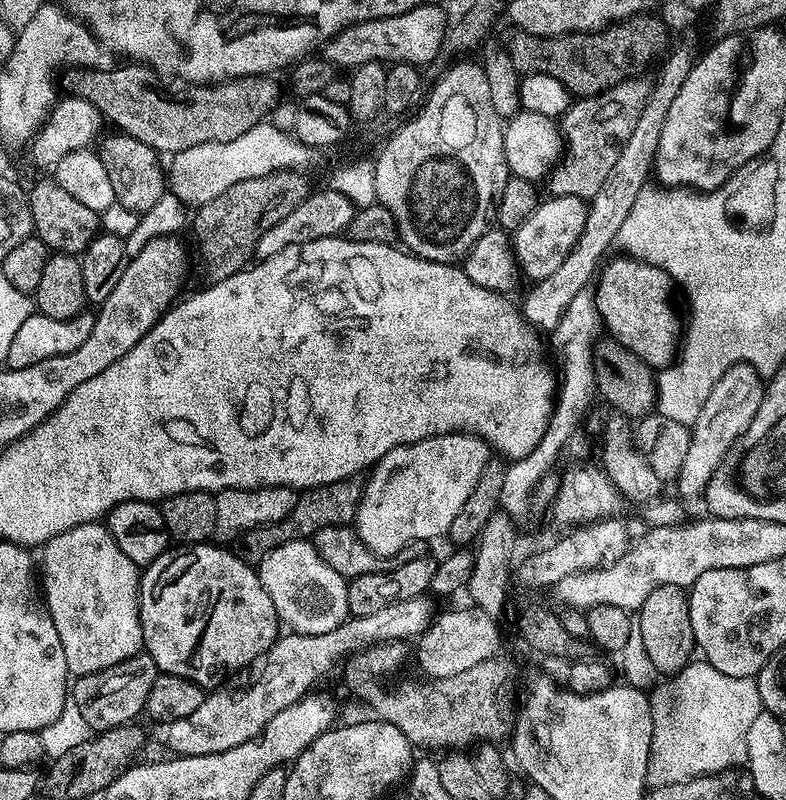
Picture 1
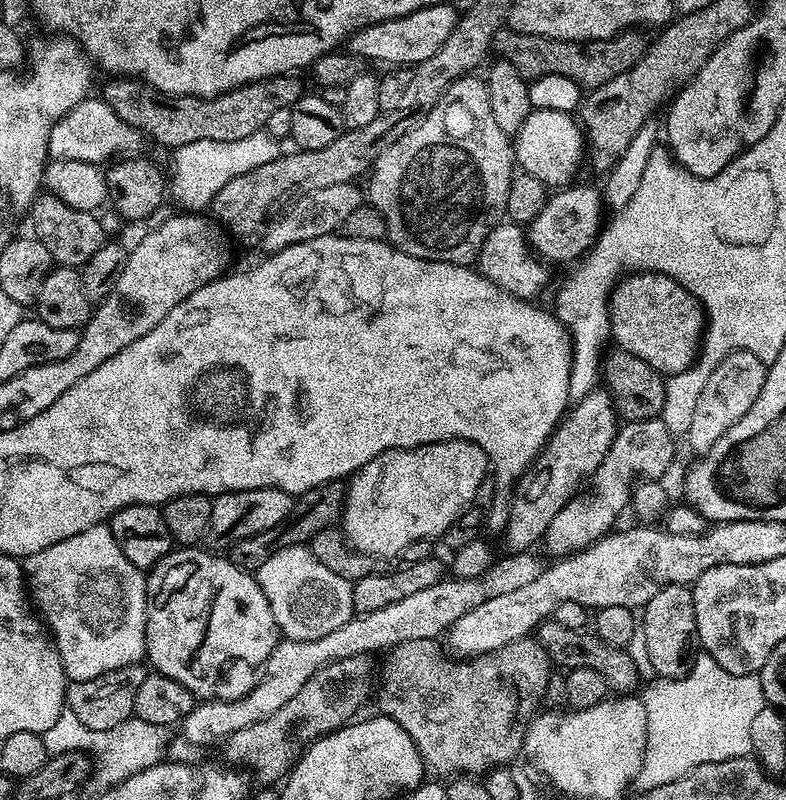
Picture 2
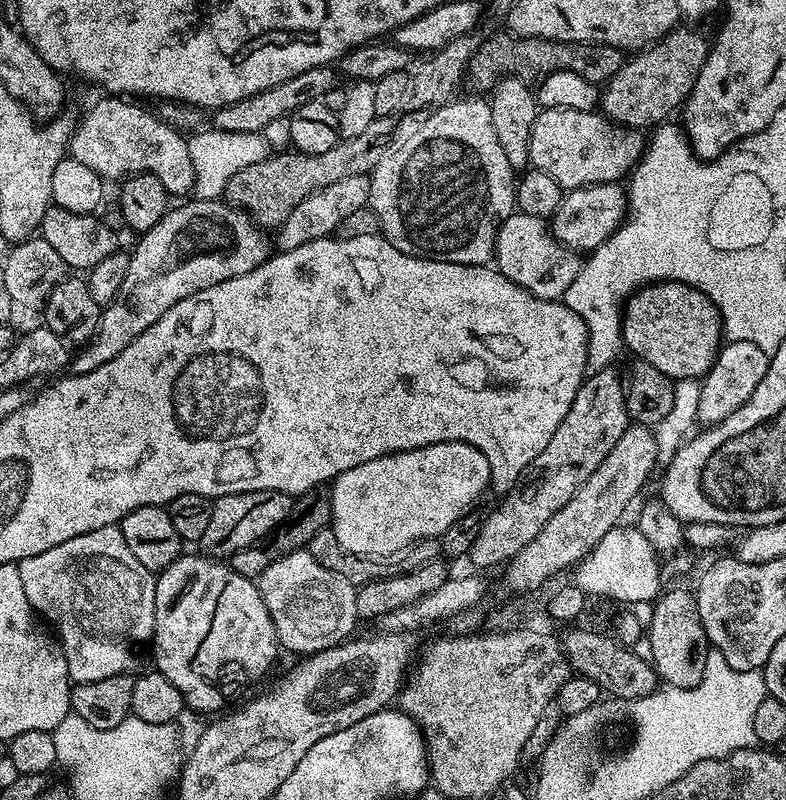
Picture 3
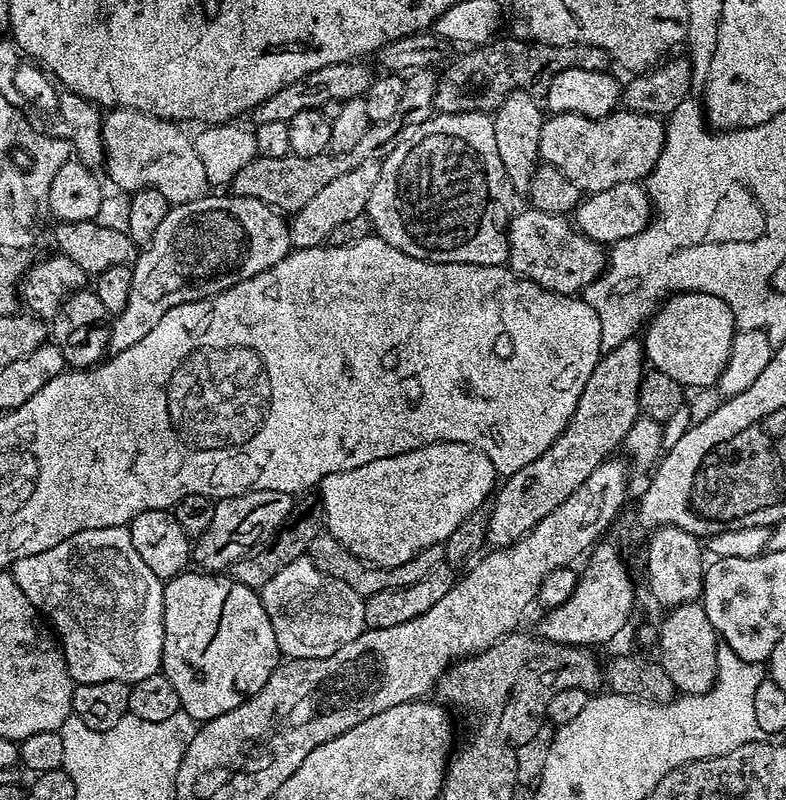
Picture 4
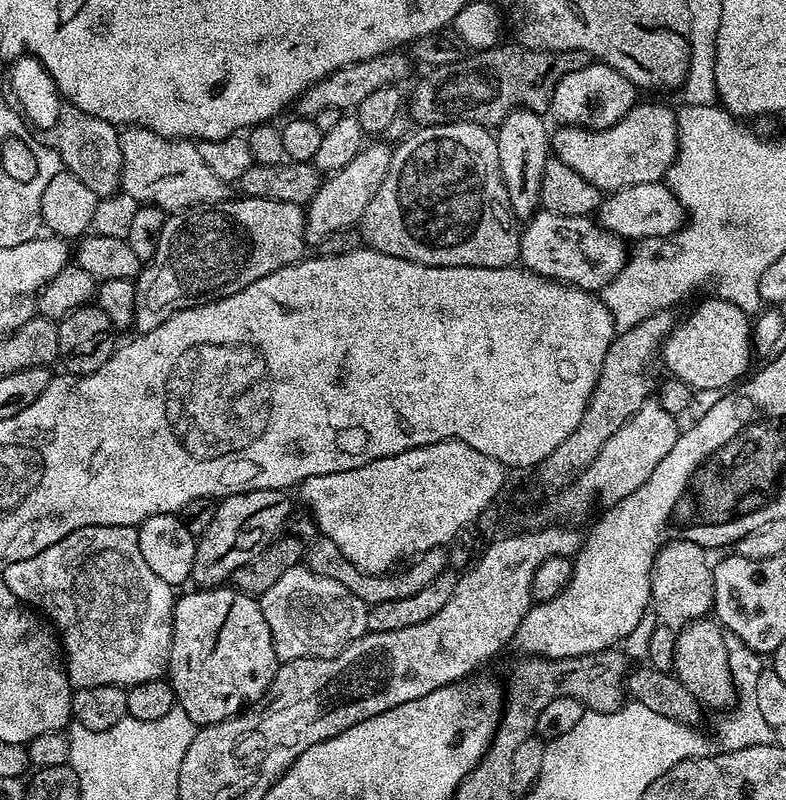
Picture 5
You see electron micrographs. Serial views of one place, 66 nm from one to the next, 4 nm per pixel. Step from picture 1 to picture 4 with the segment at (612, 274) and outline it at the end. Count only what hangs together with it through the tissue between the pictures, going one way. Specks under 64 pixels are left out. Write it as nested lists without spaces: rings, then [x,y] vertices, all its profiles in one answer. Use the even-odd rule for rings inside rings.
[[[678,292],[668,297],[647,321],[642,332],[642,343],[647,363],[655,371],[662,374],[670,374],[674,382],[684,385],[685,389],[708,388],[717,383],[722,370],[727,368],[728,359],[732,353],[732,342],[736,338],[737,326],[734,322],[734,314],[722,298],[705,292]]]

